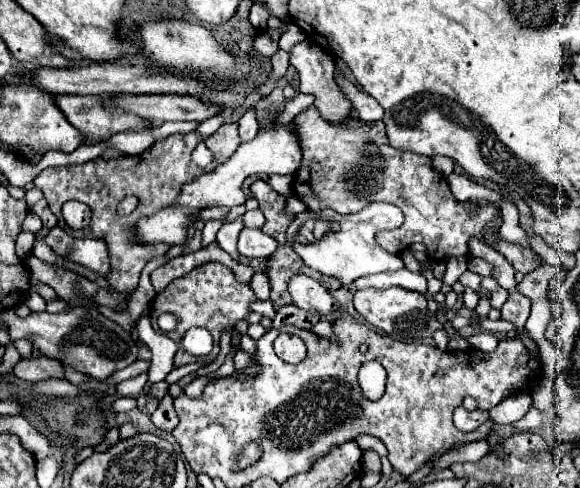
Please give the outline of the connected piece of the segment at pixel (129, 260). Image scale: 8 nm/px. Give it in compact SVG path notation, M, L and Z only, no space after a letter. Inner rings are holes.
M186 133L186 135L170 135L164 141L156 141L150 149L146 149L140 155L134 157L120 157L120 159L102 159L96 157L88 163L82 165L66 165L66 167L50 167L44 169L36 179L34 185L42 189L44 197L50 203L52 213L58 217L58 225L66 229L73 237L82 238L81 232L88 231L88 237L104 237L108 243L110 251L110 275L106 277L110 287L120 291L120 293L132 293L138 287L140 273L144 265L154 259L164 255L168 249L164 243L156 245L142 245L132 239L132 229L136 221L144 215L156 213L160 207L168 207L170 203L176 201L176 195L180 193L180 187L186 181L192 181L196 175L204 173L204 167L198 167L192 161L192 151L198 145L198 135L196 133ZM136 195L138 197L138 207L134 213L122 217L118 215L116 207L118 203L128 197ZM70 199L76 199L80 203L86 203L92 211L92 219L83 230L74 231L66 225L62 217L62 205Z

